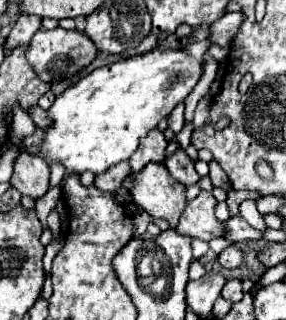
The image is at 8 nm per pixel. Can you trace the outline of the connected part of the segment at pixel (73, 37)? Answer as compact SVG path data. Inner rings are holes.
M56 27L52 31L40 29L34 33L28 49L26 49L26 59L34 67L36 75L46 81L46 83L60 83L72 79L76 73L80 73L84 67L88 67L96 59L98 49L94 43L78 31L66 31L62 27Z

